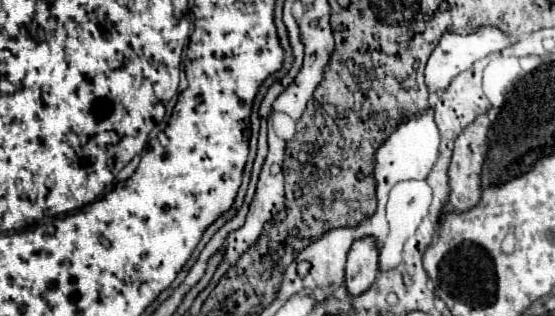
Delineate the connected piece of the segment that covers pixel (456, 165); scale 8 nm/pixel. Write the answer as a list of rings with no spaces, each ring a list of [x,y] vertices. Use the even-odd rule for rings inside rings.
[[[479,115],[455,141],[455,149],[451,155],[449,163],[449,201],[447,201],[447,211],[449,213],[463,213],[479,203],[481,197],[481,167],[489,149],[487,143],[487,131],[489,131],[489,119],[487,115]]]

